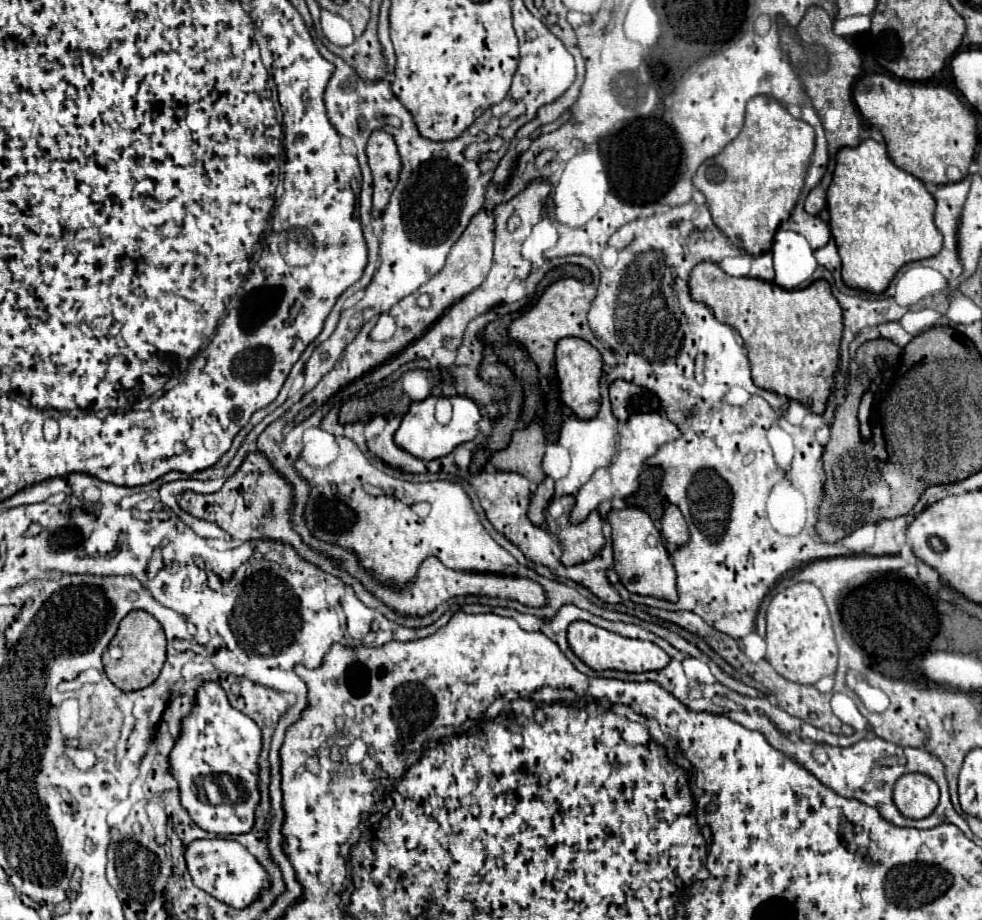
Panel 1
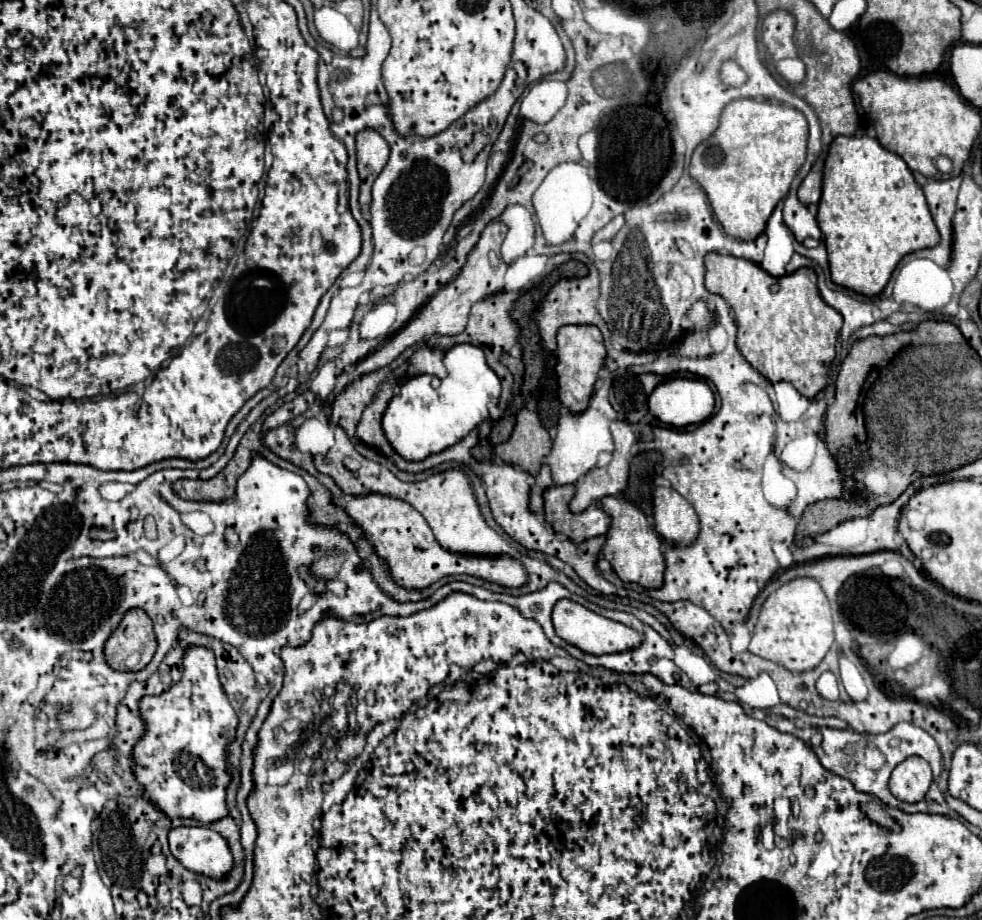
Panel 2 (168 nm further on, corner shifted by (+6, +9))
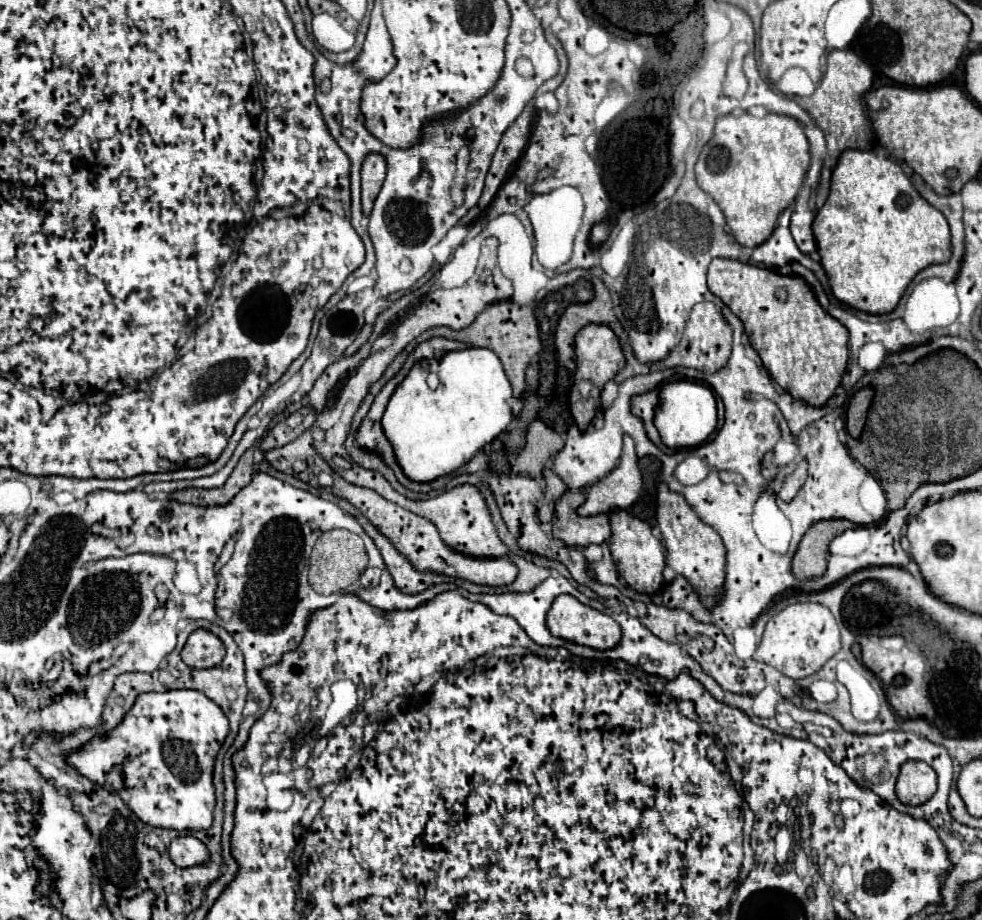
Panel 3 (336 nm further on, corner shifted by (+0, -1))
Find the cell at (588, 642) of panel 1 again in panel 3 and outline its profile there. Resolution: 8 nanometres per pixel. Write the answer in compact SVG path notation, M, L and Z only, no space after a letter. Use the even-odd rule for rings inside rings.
M562 594L562 596L554 598L554 604L550 606L550 612L546 614L546 626L550 628L550 632L554 636L560 636L564 640L570 640L570 642L576 642L576 644L582 644L582 646L590 646L590 648L596 648L596 650L614 648L620 642L620 636L622 636L620 626L608 614L578 602L570 594Z

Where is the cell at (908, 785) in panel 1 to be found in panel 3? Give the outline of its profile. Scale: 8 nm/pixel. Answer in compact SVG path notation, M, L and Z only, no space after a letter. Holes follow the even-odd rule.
M908 760L902 764L898 780L896 780L896 794L904 804L924 804L936 792L936 772L920 760Z

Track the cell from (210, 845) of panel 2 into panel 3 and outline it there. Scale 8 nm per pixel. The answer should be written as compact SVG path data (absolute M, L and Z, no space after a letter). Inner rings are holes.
M192 836L174 838L170 844L170 860L178 868L204 864L204 862L208 862L208 850L198 838L192 838Z

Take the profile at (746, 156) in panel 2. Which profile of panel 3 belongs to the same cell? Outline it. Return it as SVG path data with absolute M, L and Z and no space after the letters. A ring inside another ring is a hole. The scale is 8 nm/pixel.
M744 112L742 116L728 114L716 120L714 136L706 142L696 162L696 182L722 208L726 224L736 242L754 248L760 246L772 234L778 216L794 202L808 168L810 168L808 138L804 134L804 126L798 120L780 114L766 114L762 118L756 118Z

